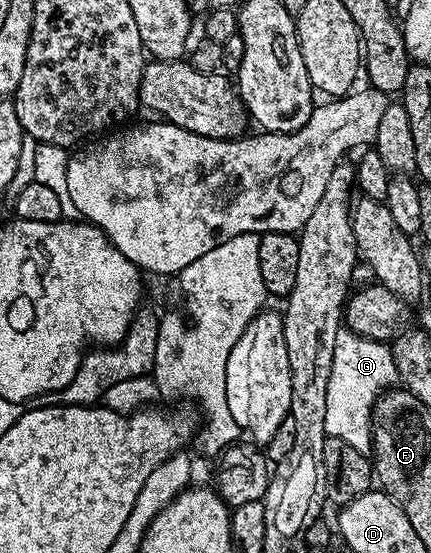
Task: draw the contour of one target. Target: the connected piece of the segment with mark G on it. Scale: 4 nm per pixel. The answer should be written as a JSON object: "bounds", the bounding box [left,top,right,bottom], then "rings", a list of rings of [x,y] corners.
{"bounds":[324,329,399,454],"rings":[[[343,329],[336,336],[336,356],[332,356],[332,376],[328,376],[328,404],[324,411],[324,428],[332,438],[352,444],[361,454],[372,450],[370,427],[374,403],[379,394],[391,389],[399,381],[393,349],[385,341],[362,338]]]}

